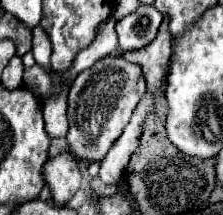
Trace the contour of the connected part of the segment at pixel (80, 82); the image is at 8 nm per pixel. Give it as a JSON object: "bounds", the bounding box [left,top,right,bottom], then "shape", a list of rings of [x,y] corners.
{"bounds":[67,56,145,162],"shape":[[[105,56],[95,62],[89,70],[77,74],[69,88],[67,98],[67,144],[75,160],[101,162],[111,144],[121,136],[123,128],[129,124],[129,118],[145,94],[145,78],[139,66],[127,62],[123,56]]]}

